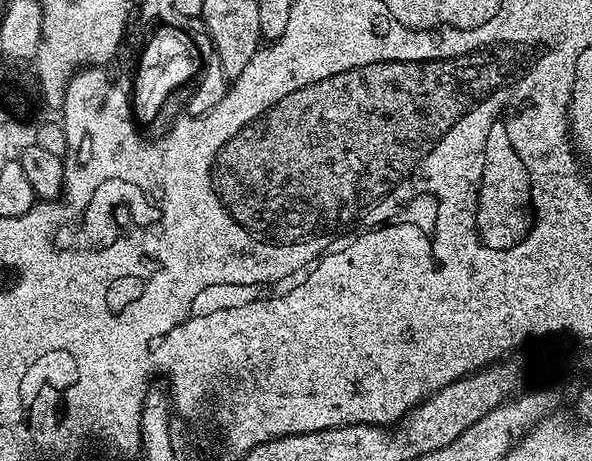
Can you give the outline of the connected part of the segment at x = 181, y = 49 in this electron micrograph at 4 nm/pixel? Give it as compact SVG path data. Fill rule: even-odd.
M160 25L153 29L140 54L134 76L134 88L130 90L130 109L133 119L139 125L154 121L172 92L189 81L190 84L202 68L202 57L200 58L195 42L186 31L177 26Z

